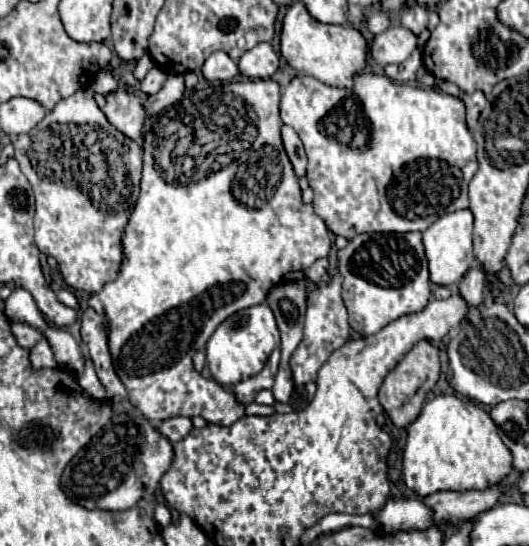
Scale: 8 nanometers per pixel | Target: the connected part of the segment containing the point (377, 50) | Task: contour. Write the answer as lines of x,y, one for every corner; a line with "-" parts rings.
391,26
383,34
375,36
371,44
371,56
381,66
387,66
407,60
415,48
417,48
417,36
411,30
403,26

